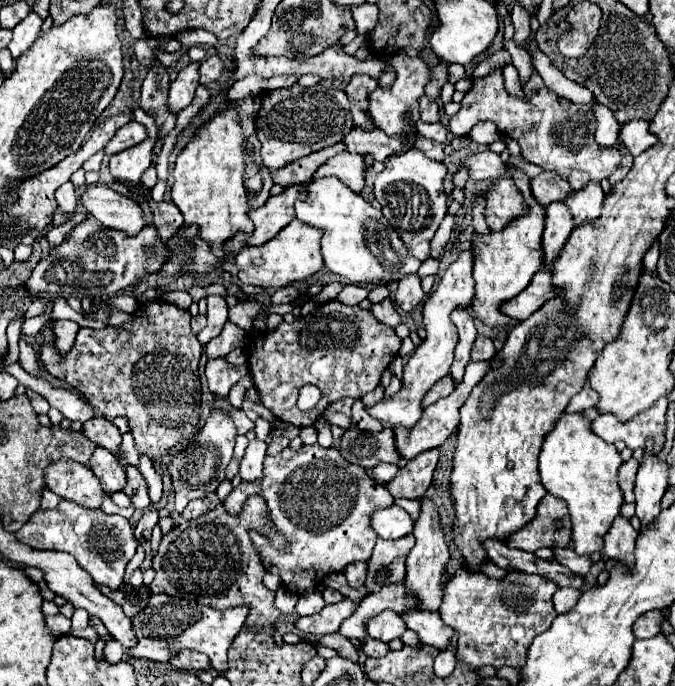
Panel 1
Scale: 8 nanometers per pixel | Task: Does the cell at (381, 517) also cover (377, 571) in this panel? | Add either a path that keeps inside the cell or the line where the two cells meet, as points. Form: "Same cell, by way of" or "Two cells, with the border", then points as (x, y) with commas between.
Two cells, with the border (379, 537), (383, 539), (398, 539), (402, 536), (407, 536), (413, 533)

